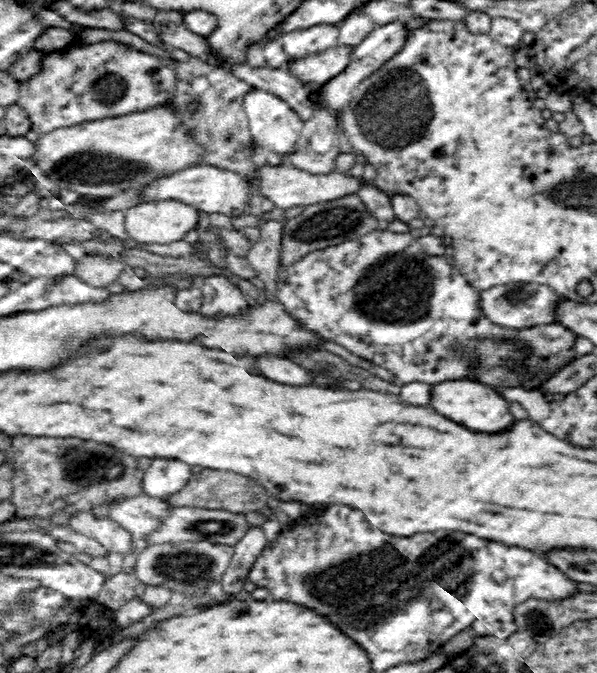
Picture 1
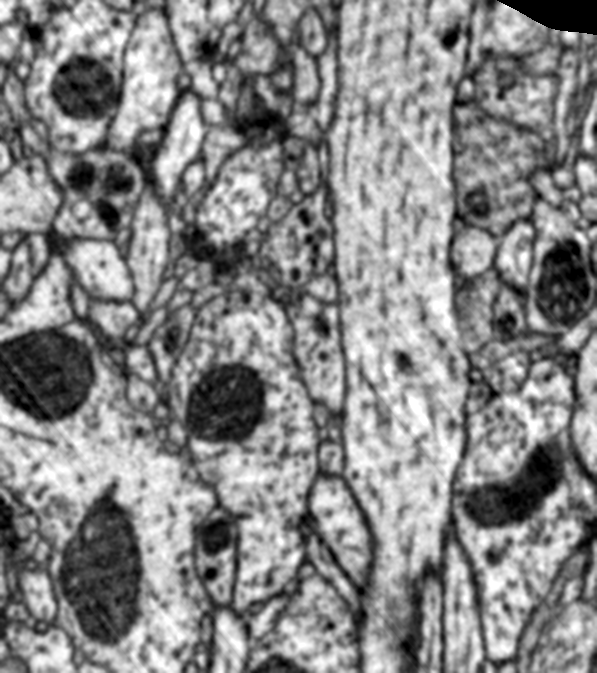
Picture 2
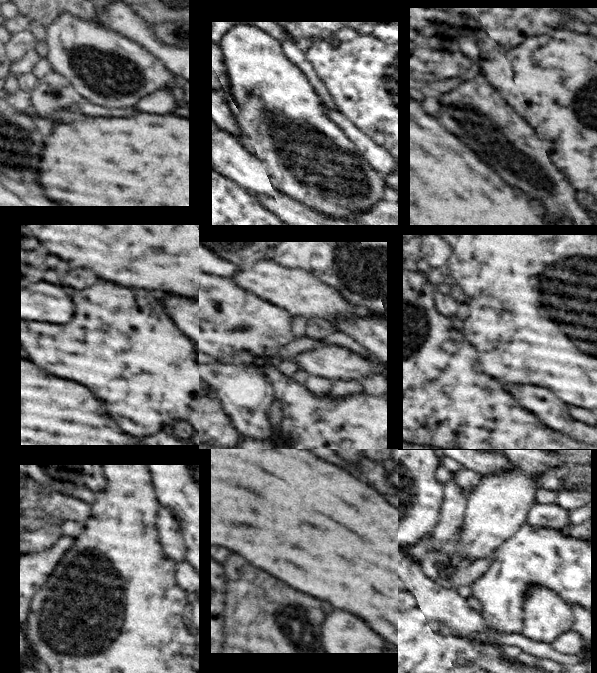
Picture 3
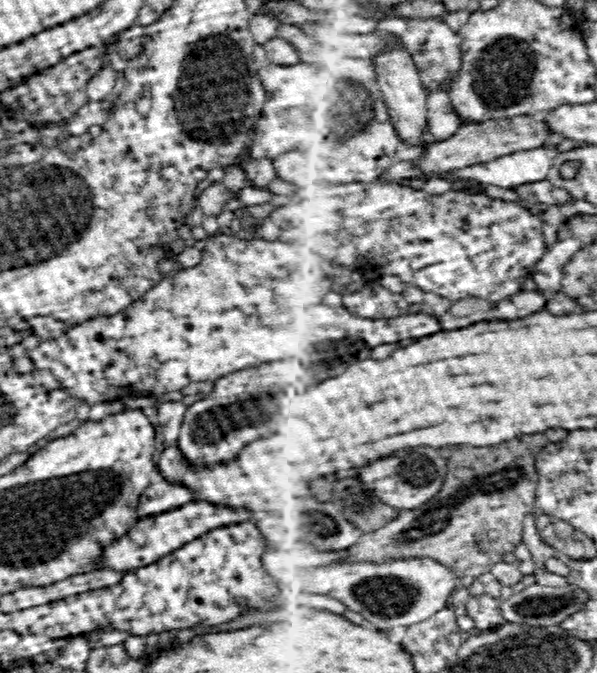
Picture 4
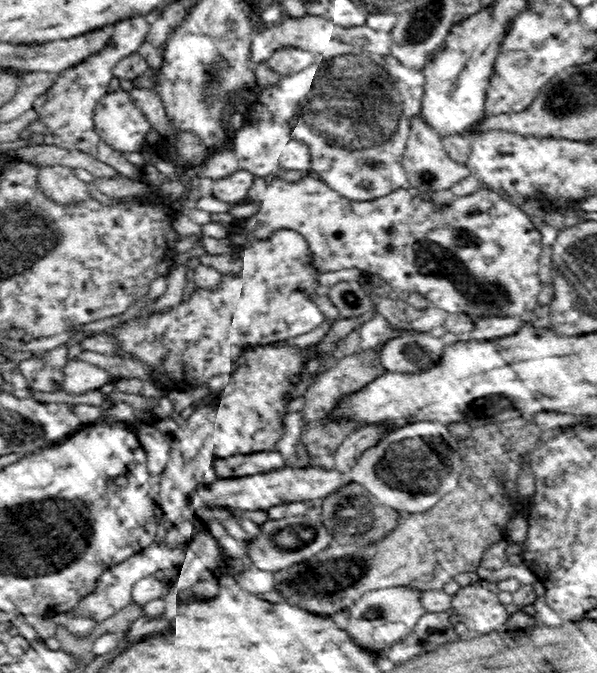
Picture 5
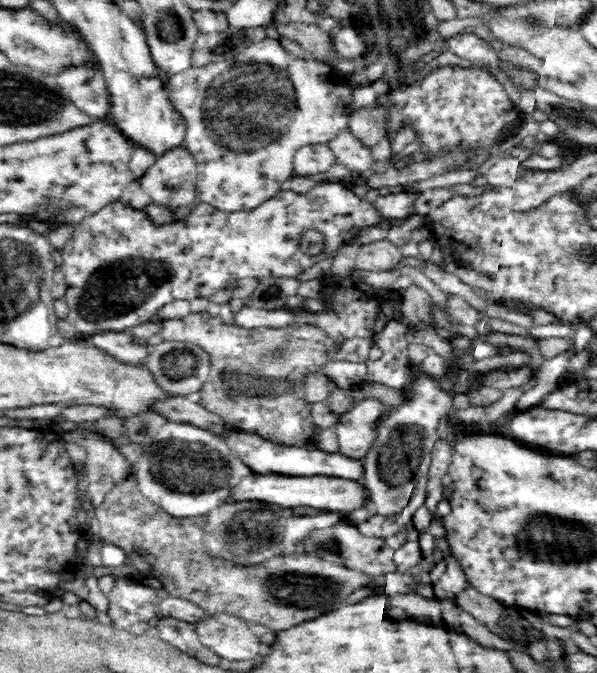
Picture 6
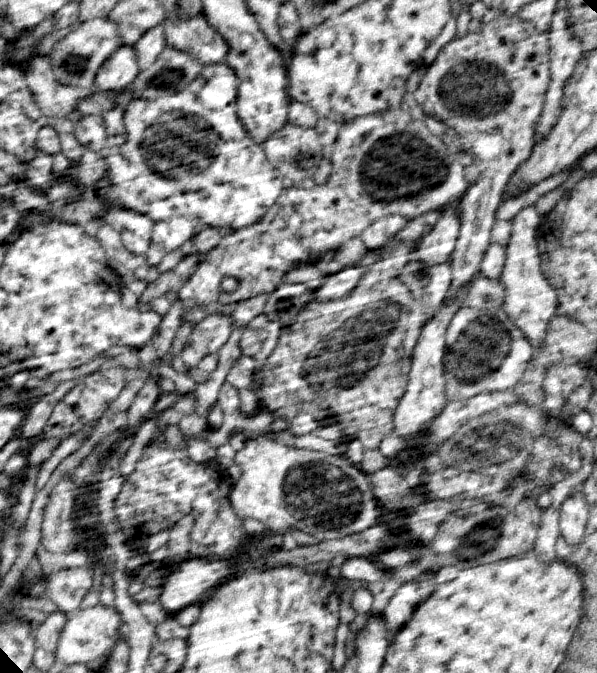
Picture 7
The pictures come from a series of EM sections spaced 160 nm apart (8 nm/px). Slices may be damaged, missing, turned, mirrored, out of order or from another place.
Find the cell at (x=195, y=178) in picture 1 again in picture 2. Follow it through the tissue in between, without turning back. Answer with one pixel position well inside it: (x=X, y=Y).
(x=183, y=139)

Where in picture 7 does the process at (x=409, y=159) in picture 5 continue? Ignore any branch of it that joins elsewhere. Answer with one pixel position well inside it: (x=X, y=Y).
(x=294, y=151)

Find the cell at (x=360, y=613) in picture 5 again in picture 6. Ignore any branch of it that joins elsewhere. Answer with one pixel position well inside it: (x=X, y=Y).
(x=230, y=638)

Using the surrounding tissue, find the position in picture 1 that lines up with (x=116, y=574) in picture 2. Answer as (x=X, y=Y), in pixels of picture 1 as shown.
(x=576, y=210)

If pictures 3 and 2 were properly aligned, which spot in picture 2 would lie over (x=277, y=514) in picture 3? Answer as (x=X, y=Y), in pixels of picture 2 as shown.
(x=399, y=133)

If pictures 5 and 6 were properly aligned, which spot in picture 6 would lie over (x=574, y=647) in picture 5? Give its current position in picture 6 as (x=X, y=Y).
(x=29, y=649)

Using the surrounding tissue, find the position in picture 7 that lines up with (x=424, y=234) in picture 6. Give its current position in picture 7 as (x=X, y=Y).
(x=148, y=363)

